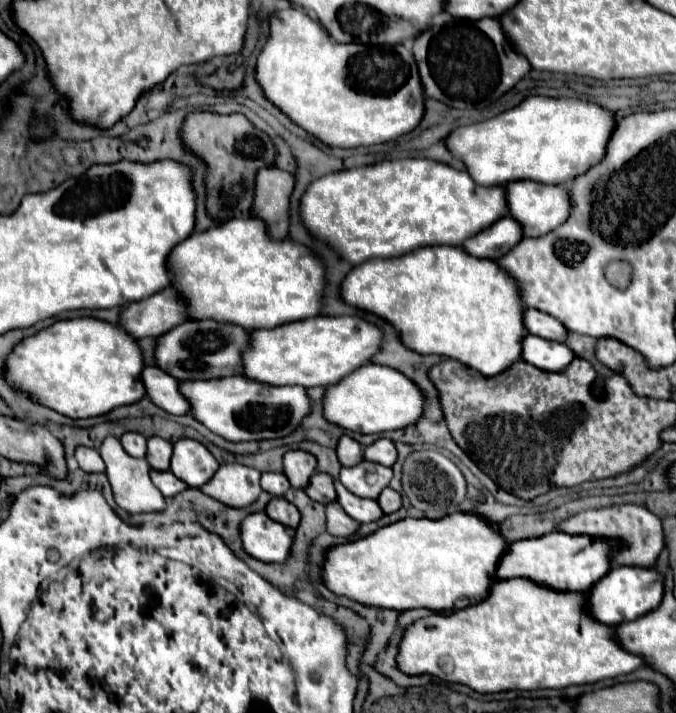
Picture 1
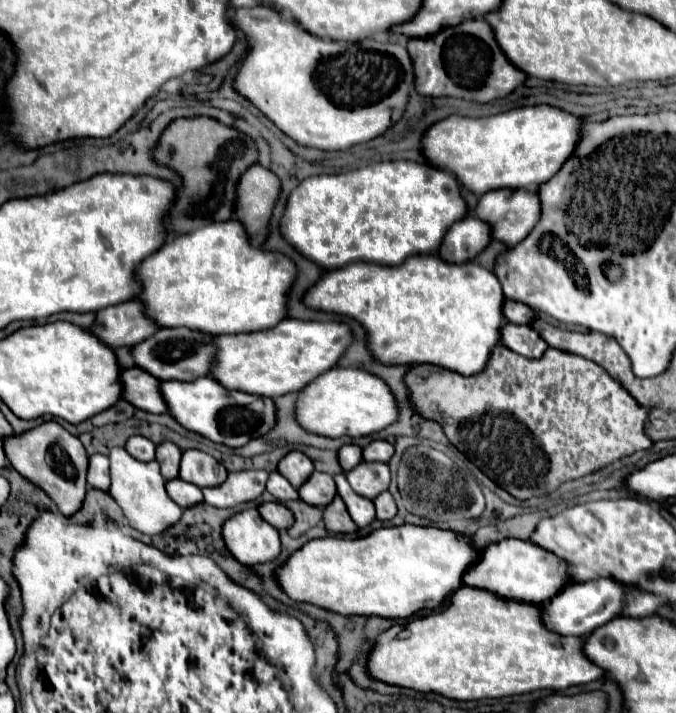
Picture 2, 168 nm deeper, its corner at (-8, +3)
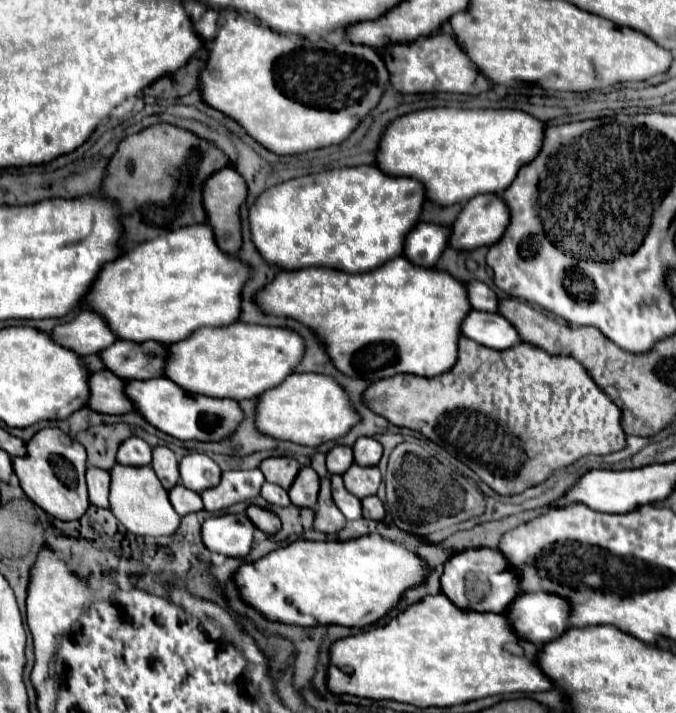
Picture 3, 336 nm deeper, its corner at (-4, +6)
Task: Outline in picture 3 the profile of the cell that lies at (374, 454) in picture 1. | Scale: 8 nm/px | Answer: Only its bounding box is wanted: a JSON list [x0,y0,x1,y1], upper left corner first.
[353,438,381,466]

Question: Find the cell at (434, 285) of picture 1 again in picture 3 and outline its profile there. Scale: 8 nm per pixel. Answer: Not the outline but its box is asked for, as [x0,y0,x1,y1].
[257,256,471,382]

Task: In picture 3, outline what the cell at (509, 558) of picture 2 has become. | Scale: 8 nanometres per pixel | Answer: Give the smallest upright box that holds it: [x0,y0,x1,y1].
[441,548,521,612]

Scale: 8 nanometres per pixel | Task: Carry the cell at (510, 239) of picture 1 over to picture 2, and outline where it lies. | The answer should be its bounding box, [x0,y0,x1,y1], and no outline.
[437,217,489,263]

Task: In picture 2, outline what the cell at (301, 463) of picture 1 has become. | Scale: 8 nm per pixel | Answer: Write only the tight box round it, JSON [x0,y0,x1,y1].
[277,451,315,489]

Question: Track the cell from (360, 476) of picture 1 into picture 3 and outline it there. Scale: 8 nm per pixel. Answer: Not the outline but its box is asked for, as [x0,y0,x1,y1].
[343,464,381,498]

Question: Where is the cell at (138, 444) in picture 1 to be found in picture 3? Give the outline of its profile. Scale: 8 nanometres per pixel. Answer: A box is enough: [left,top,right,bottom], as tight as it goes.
[117,438,151,466]

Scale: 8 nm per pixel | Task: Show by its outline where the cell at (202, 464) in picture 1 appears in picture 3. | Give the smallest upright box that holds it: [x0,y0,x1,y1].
[179,452,221,492]

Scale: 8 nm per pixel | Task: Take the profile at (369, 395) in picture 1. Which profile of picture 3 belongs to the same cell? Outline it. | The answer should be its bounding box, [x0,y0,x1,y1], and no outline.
[257,372,361,446]

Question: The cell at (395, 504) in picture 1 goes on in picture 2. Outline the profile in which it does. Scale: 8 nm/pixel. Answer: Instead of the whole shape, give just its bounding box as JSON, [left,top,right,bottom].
[373,491,397,521]

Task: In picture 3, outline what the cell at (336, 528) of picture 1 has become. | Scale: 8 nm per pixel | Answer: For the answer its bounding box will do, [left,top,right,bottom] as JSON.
[313,478,345,534]

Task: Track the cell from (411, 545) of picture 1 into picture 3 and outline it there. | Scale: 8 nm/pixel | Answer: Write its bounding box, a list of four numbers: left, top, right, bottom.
[235,534,431,626]

